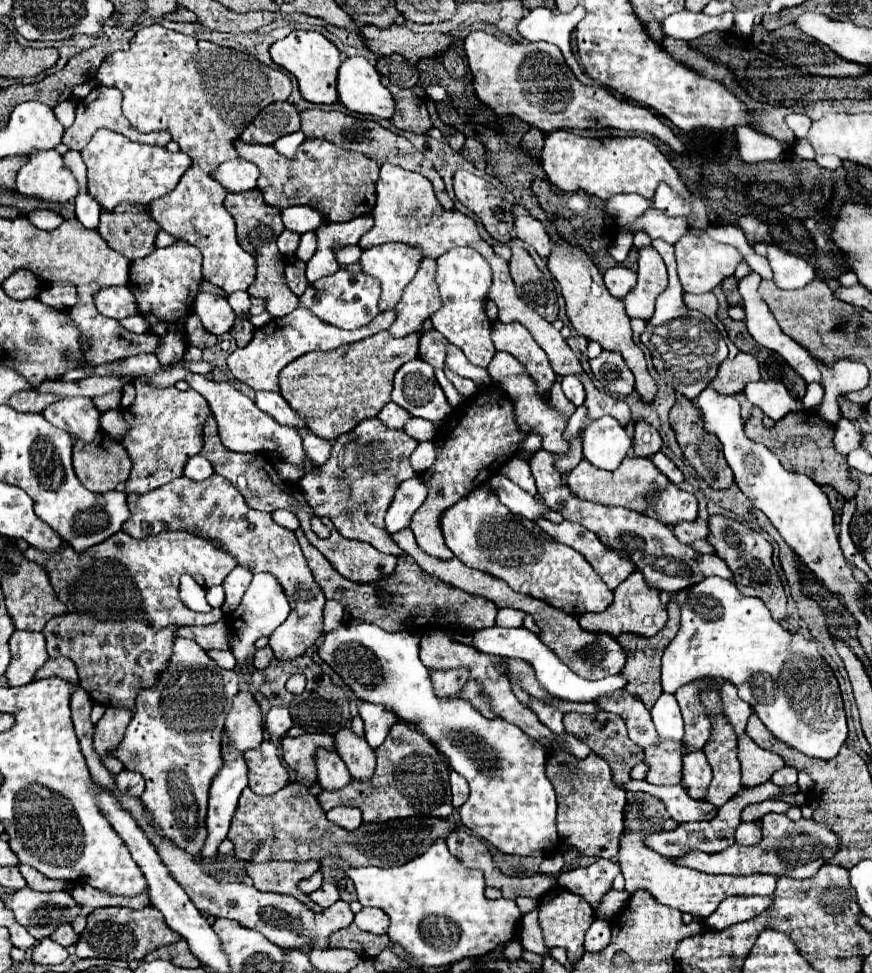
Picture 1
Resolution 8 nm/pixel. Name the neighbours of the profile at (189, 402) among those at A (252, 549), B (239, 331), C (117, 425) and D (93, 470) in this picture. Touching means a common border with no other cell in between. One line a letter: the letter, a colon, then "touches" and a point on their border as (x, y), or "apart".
A: touches (155, 488)
B: apart
C: touches (125, 423)
D: touches (129, 459)

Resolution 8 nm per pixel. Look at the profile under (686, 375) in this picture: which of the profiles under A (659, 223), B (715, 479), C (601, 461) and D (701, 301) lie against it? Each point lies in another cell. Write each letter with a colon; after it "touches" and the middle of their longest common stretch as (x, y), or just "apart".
A: touches (664, 240)
B: touches (687, 398)
C: apart
D: touches (702, 314)

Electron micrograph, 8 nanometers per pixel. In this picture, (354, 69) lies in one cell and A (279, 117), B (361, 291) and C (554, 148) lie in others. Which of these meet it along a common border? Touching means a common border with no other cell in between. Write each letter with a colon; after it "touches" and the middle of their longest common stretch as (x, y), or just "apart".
A: apart
B: apart
C: apart

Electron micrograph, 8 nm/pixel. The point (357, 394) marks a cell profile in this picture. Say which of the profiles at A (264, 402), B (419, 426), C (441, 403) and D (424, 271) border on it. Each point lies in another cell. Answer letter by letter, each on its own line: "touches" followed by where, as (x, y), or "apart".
A: touches (294, 410)
B: apart
C: touches (396, 373)
D: touches (409, 332)

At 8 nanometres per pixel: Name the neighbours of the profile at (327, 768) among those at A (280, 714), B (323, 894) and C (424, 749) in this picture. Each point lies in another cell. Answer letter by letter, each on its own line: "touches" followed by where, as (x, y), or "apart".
A: apart
B: apart
C: touches (339, 788)

